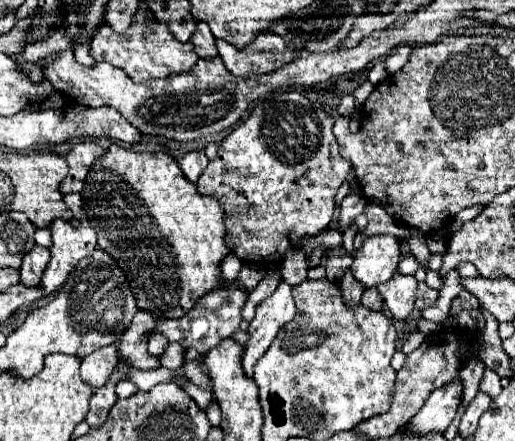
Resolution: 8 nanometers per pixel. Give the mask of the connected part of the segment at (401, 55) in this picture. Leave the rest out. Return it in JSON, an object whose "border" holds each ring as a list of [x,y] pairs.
{"border":[[[401,46],[391,56],[387,56],[387,60],[385,60],[387,74],[395,74],[397,70],[401,70],[401,66],[407,62],[409,54],[411,54],[411,48],[409,46]]]}

